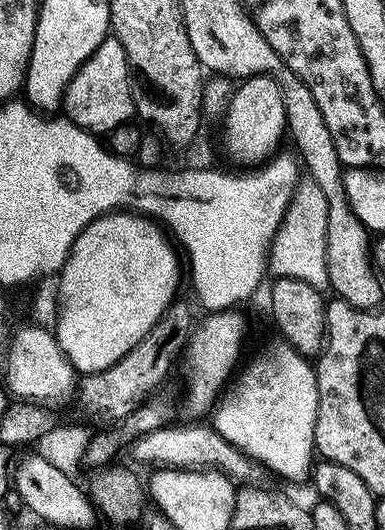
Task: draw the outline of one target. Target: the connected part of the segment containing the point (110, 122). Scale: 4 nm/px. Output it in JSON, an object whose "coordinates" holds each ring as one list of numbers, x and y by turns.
{"coordinates":[[108,35,69,82,63,95,62,115,72,120,78,128,84,128,86,132,111,132,136,115,134,99,131,97,132,85,133,73,125,47,115,35]]}

